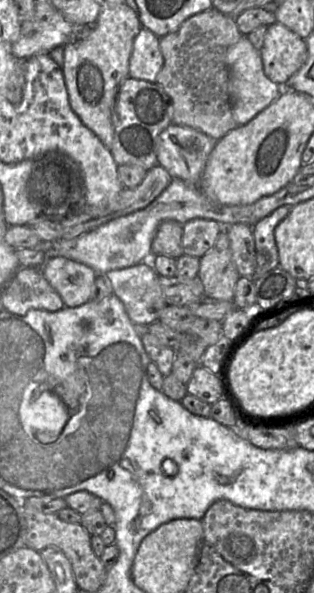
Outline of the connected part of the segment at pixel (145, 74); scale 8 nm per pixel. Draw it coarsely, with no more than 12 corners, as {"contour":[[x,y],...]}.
{"contour":[[142,27],[128,77],[155,82],[164,63],[159,40]]}

